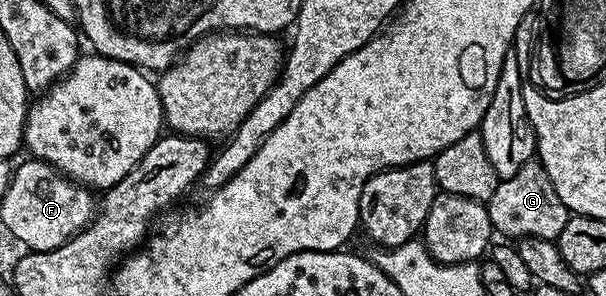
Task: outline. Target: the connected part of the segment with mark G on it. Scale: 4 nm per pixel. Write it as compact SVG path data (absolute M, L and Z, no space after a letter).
M531 159L511 178L498 179L495 194L487 202L494 233L503 235L505 238L547 238L556 241L559 234L563 234L563 226L567 226L570 218L570 210L563 206L563 198L555 194L555 186L551 186L551 178L547 178L547 170L536 159Z

